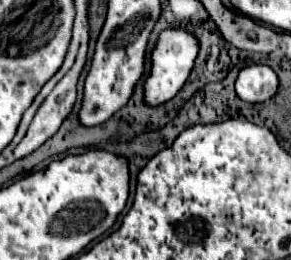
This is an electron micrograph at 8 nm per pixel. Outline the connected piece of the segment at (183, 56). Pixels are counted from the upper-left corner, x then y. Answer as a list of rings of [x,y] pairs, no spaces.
[[[181,30],[161,32],[159,42],[157,42],[153,54],[151,54],[151,58],[153,58],[151,74],[145,80],[145,100],[147,100],[147,104],[151,104],[151,106],[163,104],[163,102],[171,100],[181,90],[181,86],[185,84],[185,80],[187,80],[187,76],[193,68],[193,60],[197,56],[197,52],[199,52],[199,44],[197,44],[195,36],[191,36],[187,32],[181,32]]]

